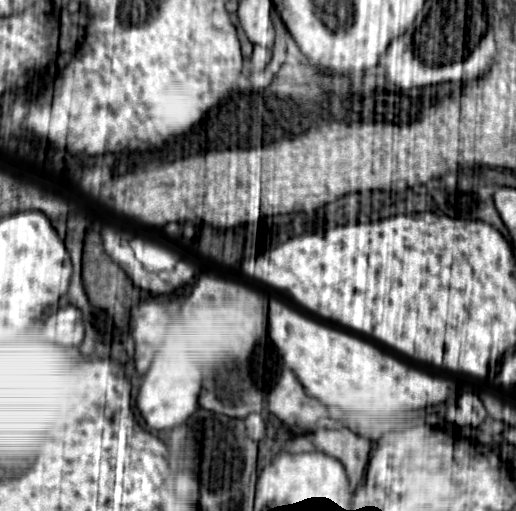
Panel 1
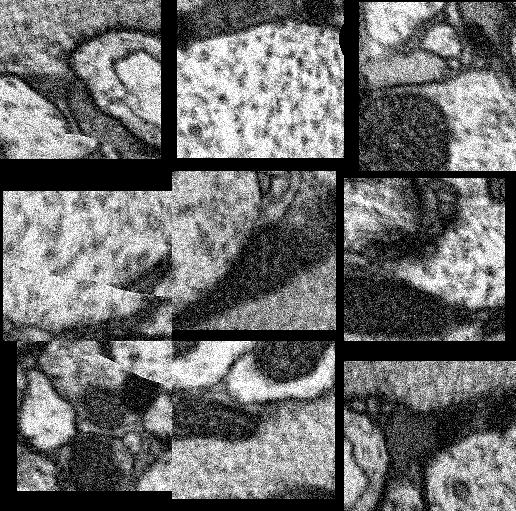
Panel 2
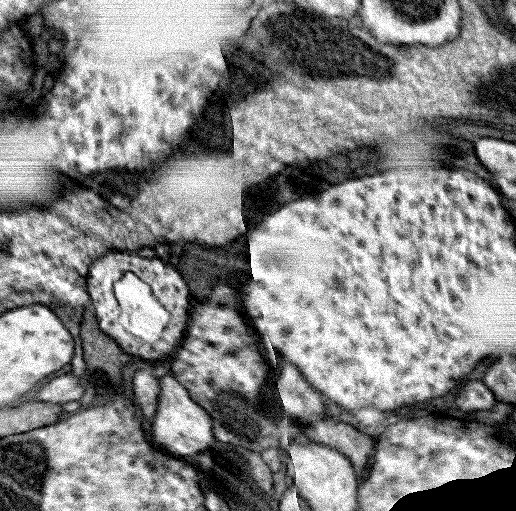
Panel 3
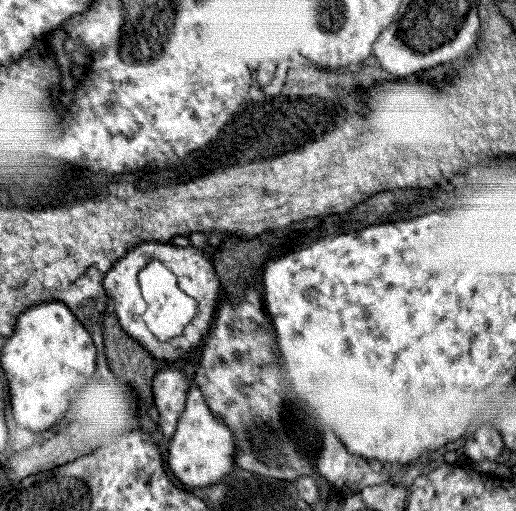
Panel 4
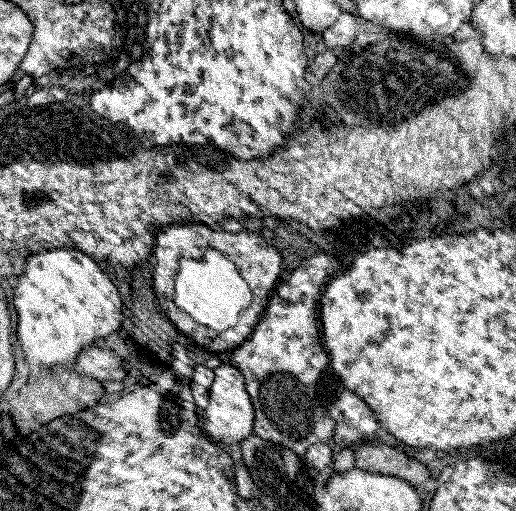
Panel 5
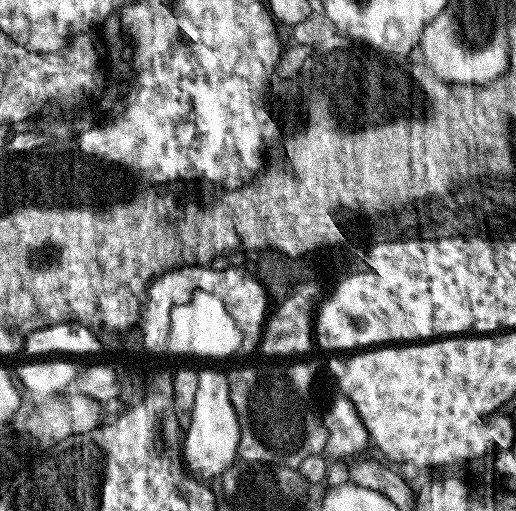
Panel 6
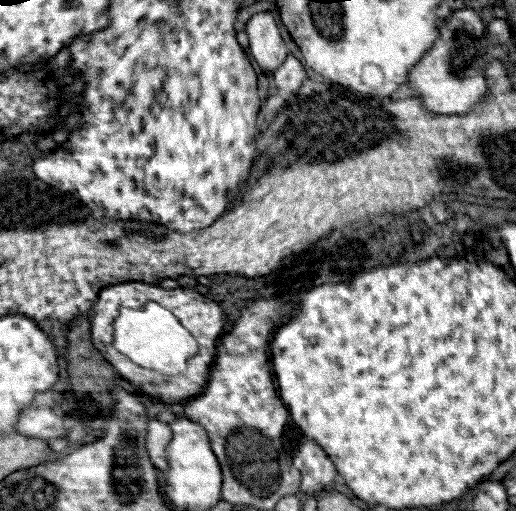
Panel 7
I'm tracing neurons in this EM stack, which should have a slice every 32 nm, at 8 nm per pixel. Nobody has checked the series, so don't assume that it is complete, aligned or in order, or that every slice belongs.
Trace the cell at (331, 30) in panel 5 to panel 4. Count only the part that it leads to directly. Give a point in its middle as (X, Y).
(265, 72)

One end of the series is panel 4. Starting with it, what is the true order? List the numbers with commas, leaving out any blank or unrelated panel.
4, 1, 2, 3, 6, 5, 7

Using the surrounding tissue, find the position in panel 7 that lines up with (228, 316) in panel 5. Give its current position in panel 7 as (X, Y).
(175, 362)

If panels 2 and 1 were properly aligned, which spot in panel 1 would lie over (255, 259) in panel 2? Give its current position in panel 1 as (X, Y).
(233, 116)

